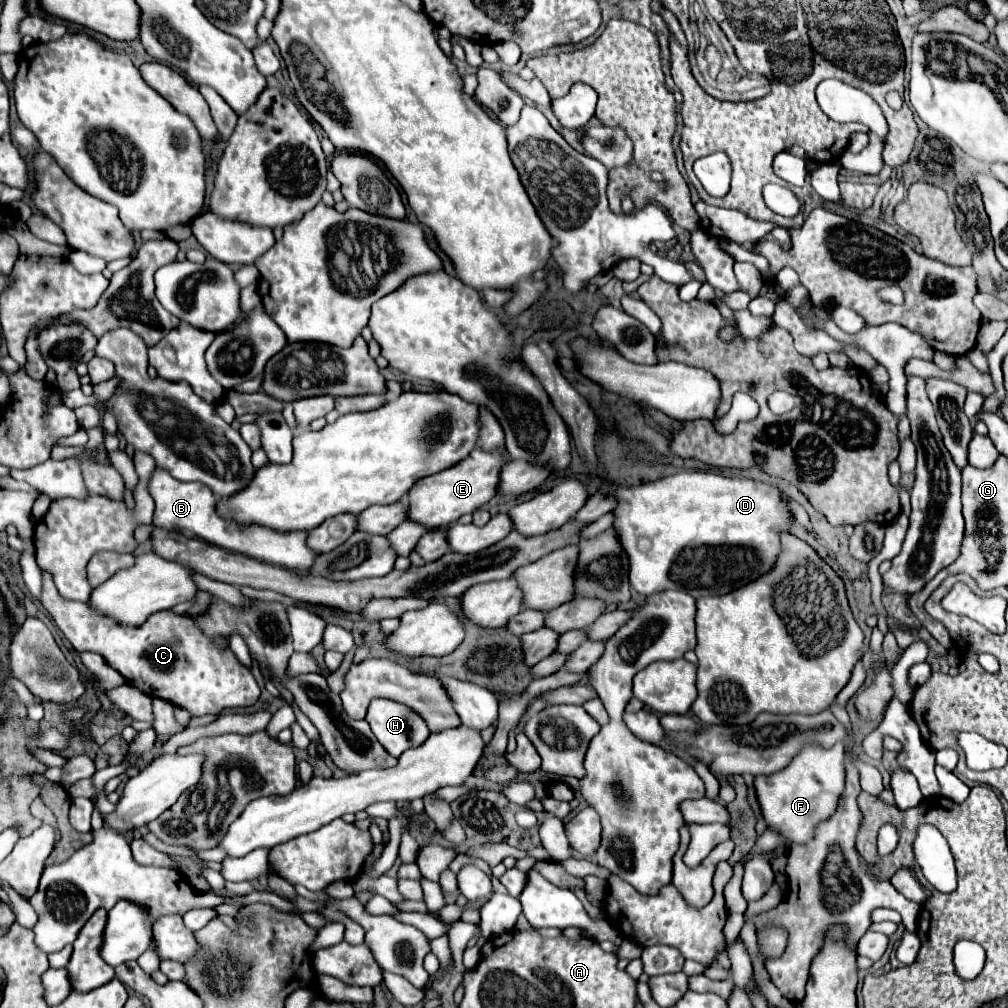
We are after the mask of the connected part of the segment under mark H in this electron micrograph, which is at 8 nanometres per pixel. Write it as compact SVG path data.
M373 699L365 721L393 757L399 757L405 749L419 747L431 733L419 713L391 699Z

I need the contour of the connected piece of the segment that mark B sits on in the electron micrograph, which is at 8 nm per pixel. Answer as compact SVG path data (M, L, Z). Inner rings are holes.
M155 469L151 473L149 485L147 485L149 495L155 501L155 515L153 515L153 525L159 529L167 531L191 531L191 535L217 545L227 551L243 553L247 557L285 567L297 573L309 573L315 559L319 557L317 551L307 547L307 535L309 531L275 531L263 525L241 525L231 519L223 519L217 513L217 503L219 497L203 483L179 483L175 477L171 477L169 471L165 469Z

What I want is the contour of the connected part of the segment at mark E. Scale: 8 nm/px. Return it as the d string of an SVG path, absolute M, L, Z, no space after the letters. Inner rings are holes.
M473 449L473 453L461 459L457 465L417 481L417 485L407 493L407 503L411 505L409 517L415 517L415 521L423 521L423 525L427 525L429 529L449 527L461 515L473 513L475 509L483 507L497 495L499 481L501 481L499 475L501 475L503 465L505 465L503 451Z

